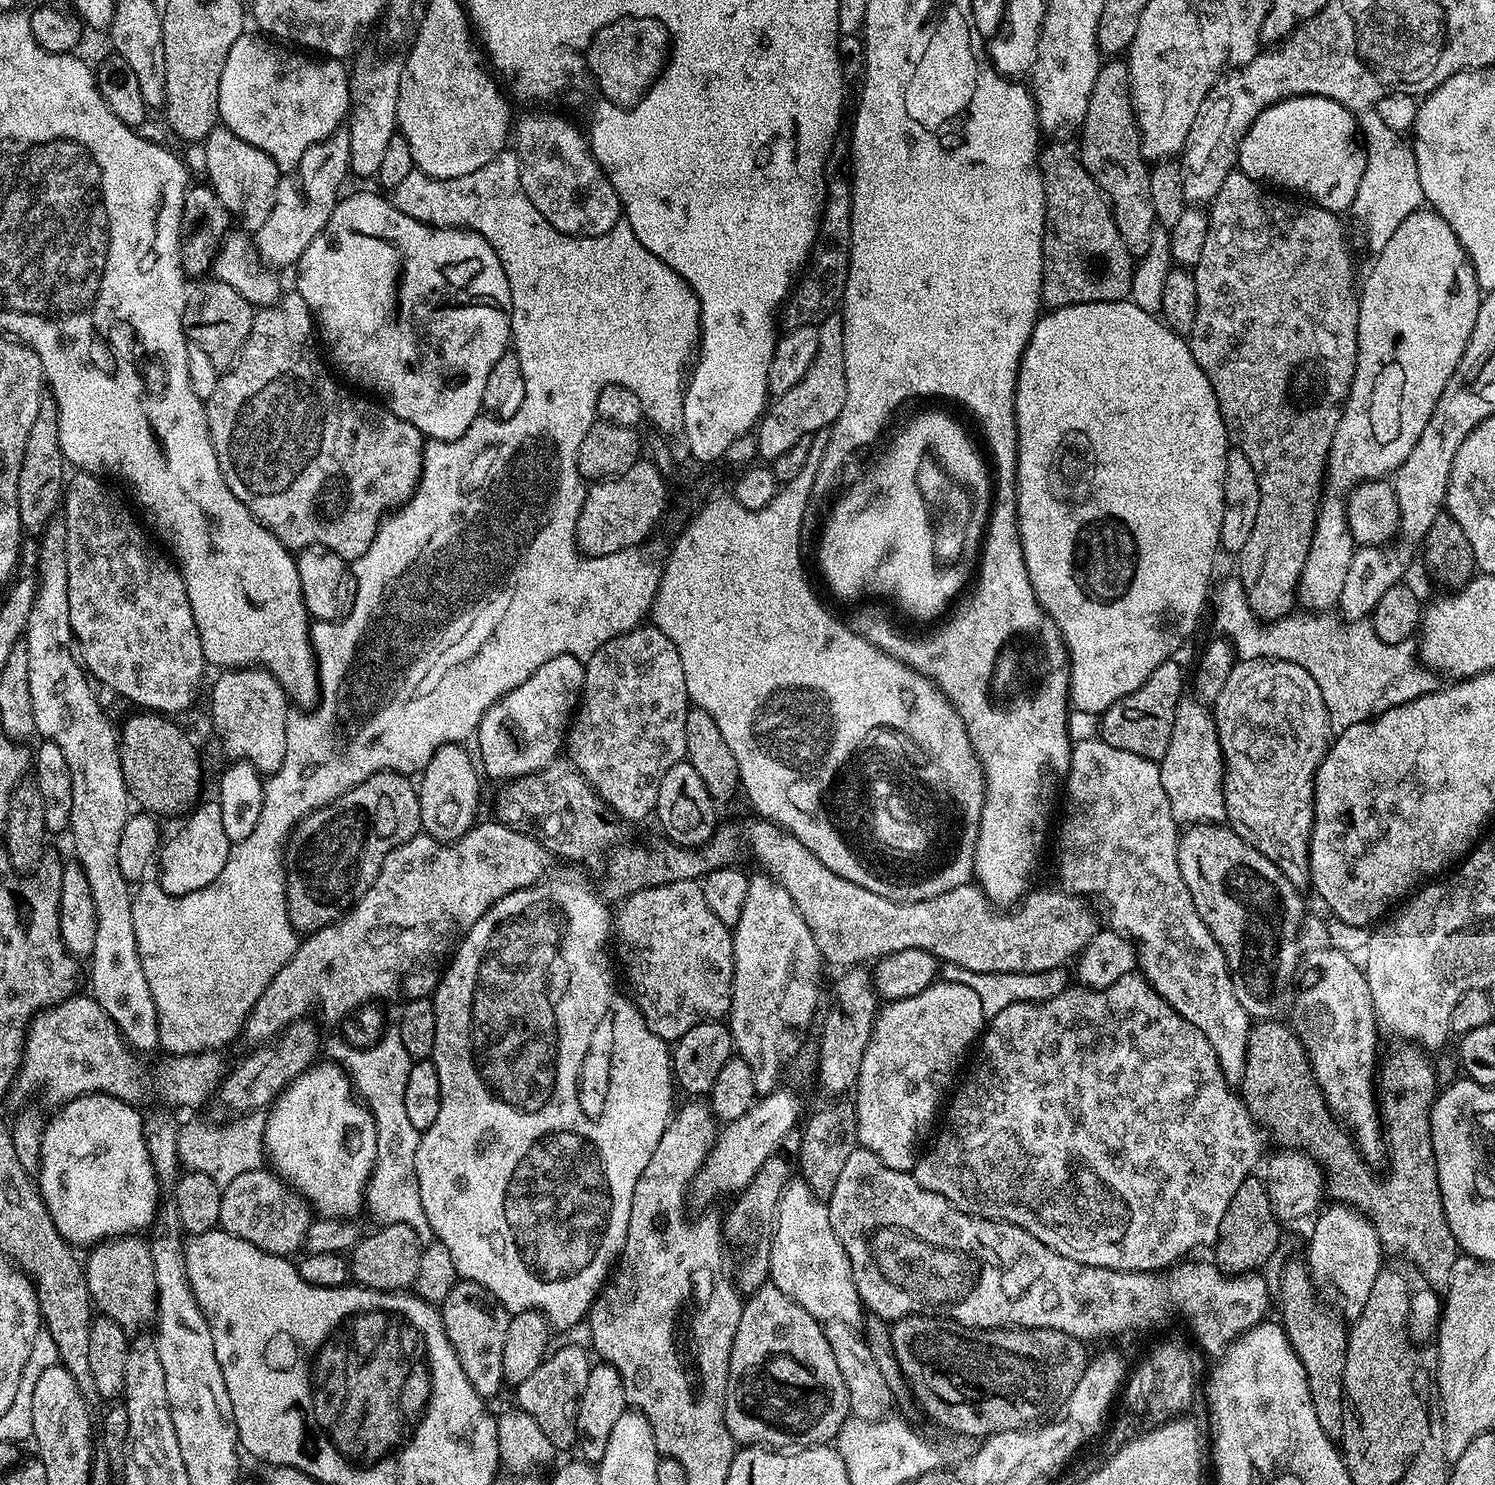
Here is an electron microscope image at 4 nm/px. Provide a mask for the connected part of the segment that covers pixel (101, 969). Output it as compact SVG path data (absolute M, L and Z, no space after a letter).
M53 518L38 543L40 574L22 643L30 654L30 706L36 732L42 734L44 740L54 742L66 757L66 766L70 766L74 806L70 806L68 827L72 844L76 847L75 861L87 874L96 903L90 995L116 1023L116 1029L129 1049L137 1053L157 1051L160 1043L158 1010L154 1006L154 994L150 994L150 982L146 982L138 942L134 938L134 892L118 866L118 842L130 815L128 787L122 778L118 732L114 724L112 728L103 706L96 701L89 673L79 659L72 657L74 637L70 626L66 526L63 519Z

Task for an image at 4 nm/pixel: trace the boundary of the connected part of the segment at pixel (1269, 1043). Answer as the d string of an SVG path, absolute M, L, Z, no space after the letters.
M1279 1019L1275 1020L1261 1020L1253 1023L1250 1034L1248 1035L1248 1041L1246 1042L1246 1070L1242 1074L1240 1083L1238 1085L1238 1095L1243 1100L1248 1112L1251 1114L1253 1120L1257 1121L1261 1129L1266 1130L1267 1135L1284 1150L1295 1150L1298 1152L1305 1152L1307 1156L1311 1156L1313 1160L1319 1163L1323 1169L1323 1176L1326 1181L1326 1196L1329 1201L1346 1204L1346 1198L1348 1198L1348 1204L1354 1202L1354 1208L1357 1208L1362 1215L1367 1218L1375 1227L1378 1238L1380 1239L1380 1247L1385 1253L1388 1252L1392 1256L1401 1256L1404 1260L1409 1260L1418 1271L1424 1275L1423 1283L1427 1287L1431 1288L1437 1293L1443 1293L1450 1286L1450 1274L1454 1274L1454 1262L1458 1255L1458 1249L1456 1246L1456 1239L1454 1234L1450 1230L1450 1222L1446 1222L1446 1210L1442 1206L1442 1190L1438 1186L1438 1166L1436 1165L1436 1159L1434 1158L1434 1142L1432 1141L1432 1135L1430 1134L1430 1116L1432 1114L1432 1103L1435 1102L1438 1095L1438 1068L1432 1060L1427 1051L1419 1046L1400 1046L1397 1052L1392 1052L1388 1057L1383 1057L1382 1063L1378 1068L1378 1103L1379 1113L1382 1117L1383 1127L1386 1129L1386 1143L1387 1143L1387 1157L1386 1167L1388 1166L1388 1173L1384 1177L1375 1176L1371 1172L1373 1170L1370 1164L1363 1159L1359 1150L1356 1148L1356 1144L1351 1135L1338 1123L1336 1117L1333 1116L1331 1110L1328 1108L1326 1101L1323 1098L1323 1092L1315 1082L1315 1078L1312 1076L1311 1062L1308 1061L1308 1055L1306 1050L1302 1046L1302 1042L1292 1031L1291 1027L1287 1023L1280 1024Z

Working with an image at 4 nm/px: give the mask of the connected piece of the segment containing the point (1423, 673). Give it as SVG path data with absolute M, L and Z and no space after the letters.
M1239 579L1224 580L1220 585L1217 583L1214 588L1214 599L1210 604L1210 616L1212 612L1212 628L1217 637L1223 638L1231 644L1232 649L1236 652L1236 660L1281 660L1282 662L1294 662L1294 666L1302 666L1302 670L1306 670L1306 674L1310 674L1310 678L1314 678L1314 682L1318 682L1318 690L1322 690L1322 702L1326 702L1326 714L1328 721L1332 727L1333 733L1339 734L1347 730L1350 726L1358 726L1358 722L1366 722L1372 720L1375 716L1380 716L1386 710L1390 710L1394 706L1402 706L1406 702L1410 702L1419 696L1425 696L1428 692L1436 691L1438 680L1431 671L1422 670L1418 663L1418 652L1414 647L1412 640L1407 640L1401 644L1387 644L1378 638L1378 634L1374 634L1371 623L1368 620L1349 620L1345 622L1336 614L1304 614L1304 617L1296 616L1297 614L1289 614L1282 620L1275 622L1262 622L1253 614L1248 605L1248 599L1244 593L1244 587L1241 586Z

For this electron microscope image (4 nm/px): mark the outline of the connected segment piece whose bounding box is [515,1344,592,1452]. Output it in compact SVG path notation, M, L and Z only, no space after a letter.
M581 1345L562 1346L558 1351L555 1349L524 1383L517 1385L515 1391L518 1398L516 1404L538 1422L544 1434L560 1452L570 1449L573 1451L579 1443L576 1424L577 1406L582 1390L586 1390L592 1365L591 1359L588 1360L589 1353Z

